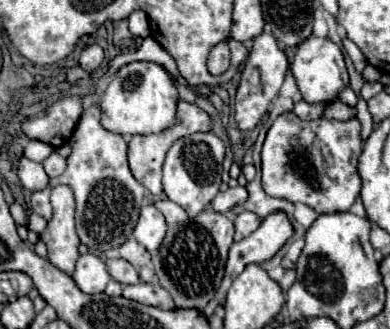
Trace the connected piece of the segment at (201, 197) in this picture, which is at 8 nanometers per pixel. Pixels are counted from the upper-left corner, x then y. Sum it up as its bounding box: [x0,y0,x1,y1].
[163,132,225,218]

